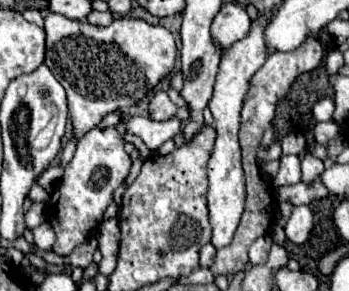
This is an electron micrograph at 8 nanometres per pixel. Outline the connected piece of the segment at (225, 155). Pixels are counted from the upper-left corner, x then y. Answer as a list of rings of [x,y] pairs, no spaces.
[[[260,16],[252,22],[250,34],[244,40],[238,40],[230,50],[224,52],[214,84],[214,94],[208,104],[214,116],[214,130],[216,130],[216,144],[208,160],[208,212],[210,212],[210,226],[212,226],[212,244],[216,248],[224,248],[230,244],[240,216],[244,212],[246,188],[244,188],[244,172],[242,172],[242,156],[238,144],[238,130],[240,130],[240,110],[244,104],[244,96],[250,88],[250,78],[256,70],[264,64],[268,56],[268,48],[264,42],[264,28],[270,16]]]

